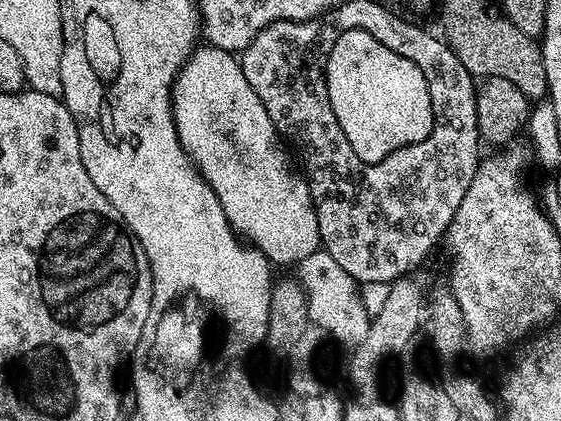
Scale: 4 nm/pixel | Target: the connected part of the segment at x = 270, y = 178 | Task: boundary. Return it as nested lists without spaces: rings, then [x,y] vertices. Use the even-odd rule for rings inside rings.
[[[210,43],[196,48],[191,54],[191,58],[183,64],[183,70],[179,73],[174,85],[171,86],[171,110],[175,116],[175,126],[177,127],[177,135],[181,139],[181,147],[185,147],[185,151],[189,155],[189,159],[195,164],[201,176],[209,183],[209,187],[213,187],[213,191],[219,197],[221,207],[225,211],[225,219],[229,219],[231,228],[239,234],[244,242],[250,243],[254,248],[260,249],[272,266],[291,265],[298,266],[299,262],[305,260],[309,255],[320,252],[321,242],[319,239],[319,228],[317,227],[317,211],[315,204],[311,198],[311,192],[307,186],[306,176],[298,168],[291,169],[291,165],[287,162],[287,153],[283,149],[279,149],[281,138],[275,131],[273,119],[269,119],[269,111],[265,107],[265,103],[261,103],[261,98],[257,96],[257,91],[253,91],[253,87],[249,87],[249,79],[245,79],[245,71],[241,64],[240,58],[234,53],[227,53],[224,49],[218,49]]]

